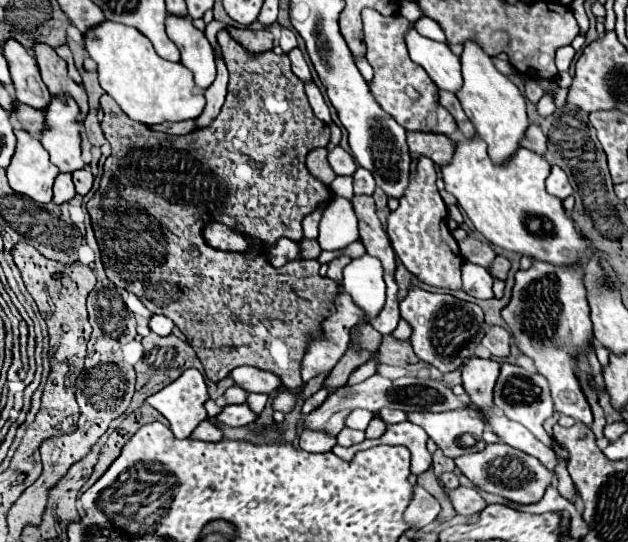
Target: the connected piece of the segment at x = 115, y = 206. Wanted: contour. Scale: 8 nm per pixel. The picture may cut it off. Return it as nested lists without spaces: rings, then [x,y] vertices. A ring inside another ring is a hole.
[[[219,31],[217,33],[217,41],[221,45],[221,51],[223,51],[223,59],[225,59],[225,65],[229,69],[229,93],[227,93],[227,99],[225,99],[225,105],[221,109],[221,113],[213,119],[213,123],[209,127],[201,127],[201,129],[195,129],[187,135],[171,135],[171,133],[161,133],[161,131],[153,131],[149,125],[145,123],[137,123],[133,119],[129,119],[121,107],[109,97],[109,95],[103,95],[101,97],[101,109],[105,113],[103,121],[101,121],[101,127],[103,127],[103,133],[107,137],[107,141],[111,143],[111,155],[107,157],[105,161],[105,173],[103,173],[103,179],[101,179],[101,185],[99,189],[95,191],[95,195],[91,197],[91,201],[87,201],[87,211],[91,215],[91,223],[93,223],[93,231],[95,231],[95,237],[97,237],[97,243],[99,243],[99,249],[101,249],[101,259],[103,259],[103,265],[105,265],[105,273],[107,277],[117,285],[117,287],[123,287],[131,293],[135,293],[143,305],[151,311],[151,313],[159,313],[159,315],[165,315],[169,317],[181,331],[183,335],[187,337],[187,343],[195,349],[197,357],[201,359],[203,363],[203,369],[205,369],[205,375],[211,379],[211,381],[221,381],[225,379],[235,367],[241,367],[241,365],[253,365],[253,367],[259,367],[259,369],[265,369],[265,371],[271,371],[275,373],[277,377],[283,379],[283,385],[289,387],[289,389],[299,389],[305,381],[301,379],[301,361],[303,361],[303,355],[307,351],[307,345],[311,339],[317,339],[323,335],[323,327],[321,323],[335,311],[335,299],[337,299],[337,291],[339,291],[339,285],[333,283],[333,279],[329,277],[321,277],[319,275],[319,261],[305,261],[305,259],[297,259],[297,261],[289,261],[285,263],[283,267],[275,269],[269,259],[265,255],[259,255],[259,245],[275,245],[279,241],[279,237],[287,235],[301,235],[301,221],[303,217],[313,211],[321,201],[327,201],[329,199],[329,189],[327,185],[323,185],[321,181],[317,181],[305,167],[305,155],[309,153],[309,149],[313,147],[325,147],[329,143],[329,125],[323,123],[321,119],[315,117],[309,101],[307,101],[307,95],[303,91],[303,81],[297,79],[297,75],[291,71],[291,61],[287,55],[275,55],[273,51],[263,51],[263,53],[251,53],[247,51],[241,43],[237,43],[235,39],[231,39],[229,31]],[[197,221],[201,225],[207,225],[207,223],[213,223],[213,221],[219,221],[219,223],[225,223],[229,227],[233,227],[233,231],[241,231],[243,235],[249,235],[255,245],[245,251],[245,253],[231,253],[231,251],[219,251],[219,249],[213,249],[211,245],[207,245],[207,241],[203,239],[203,229],[197,229]]]

